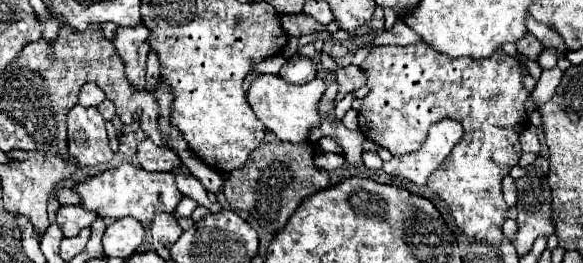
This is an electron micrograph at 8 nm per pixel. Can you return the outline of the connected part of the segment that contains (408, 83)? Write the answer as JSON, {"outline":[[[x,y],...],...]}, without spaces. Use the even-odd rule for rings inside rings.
{"outline":[[[415,43],[405,47],[377,47],[361,63],[361,69],[367,73],[369,93],[361,101],[363,105],[359,113],[359,131],[365,135],[365,139],[375,141],[377,145],[389,149],[393,155],[413,153],[419,147],[423,147],[429,127],[441,119],[457,119],[463,125],[461,141],[453,147],[451,155],[441,163],[441,167],[429,177],[427,185],[449,205],[457,225],[467,237],[499,247],[503,239],[501,225],[509,209],[503,201],[501,181],[521,159],[523,151],[519,135],[527,125],[523,103],[527,101],[529,91],[523,87],[523,69],[519,61],[507,55],[503,49],[495,51],[495,55],[485,59],[451,59],[423,43]]]}

